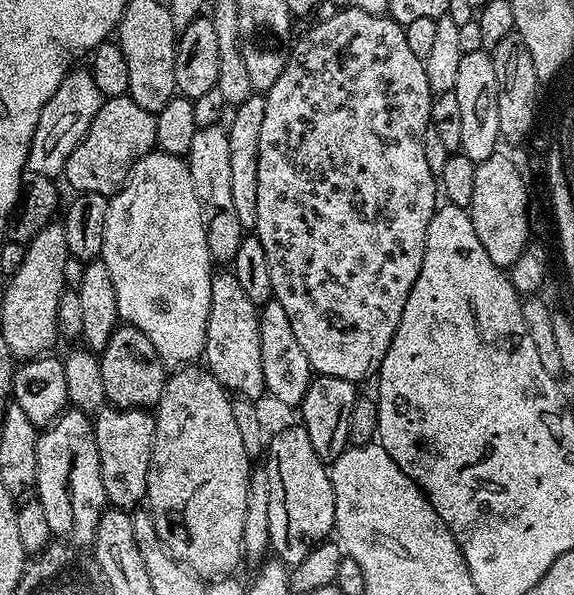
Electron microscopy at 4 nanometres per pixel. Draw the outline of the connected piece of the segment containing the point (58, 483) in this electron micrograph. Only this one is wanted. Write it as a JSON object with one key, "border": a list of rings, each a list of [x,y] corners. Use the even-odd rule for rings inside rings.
{"border":[[[66,410],[61,418],[38,434],[35,497],[43,505],[47,525],[51,525],[54,536],[64,537],[78,549],[92,544],[99,517],[107,510],[107,504],[90,416],[81,411]]]}

